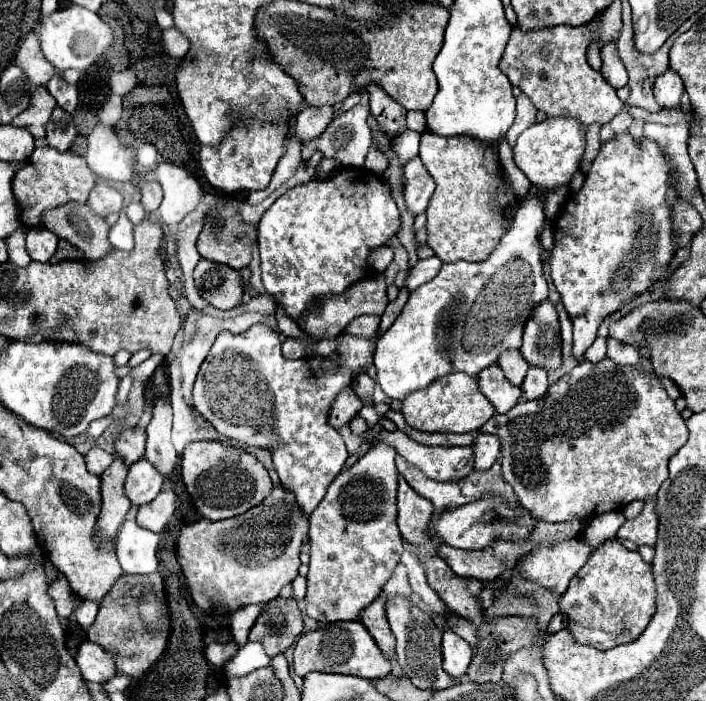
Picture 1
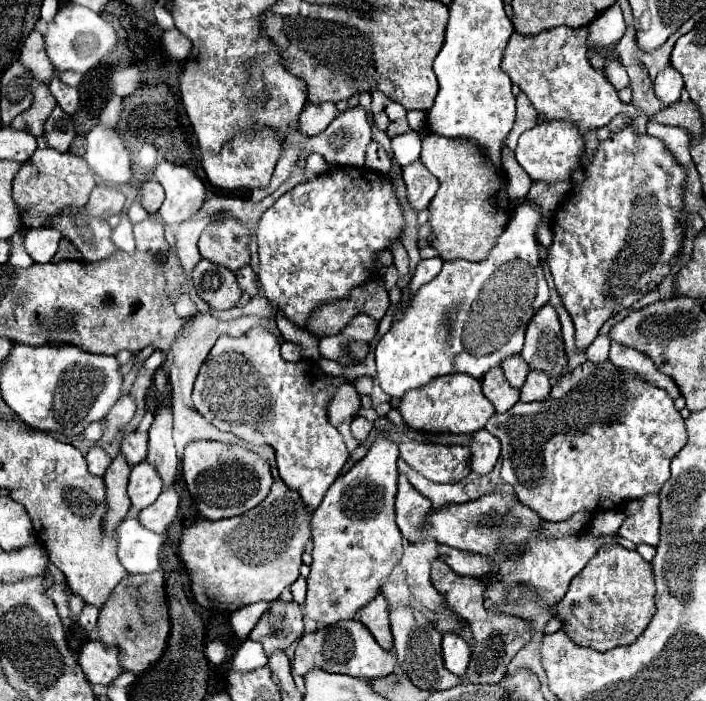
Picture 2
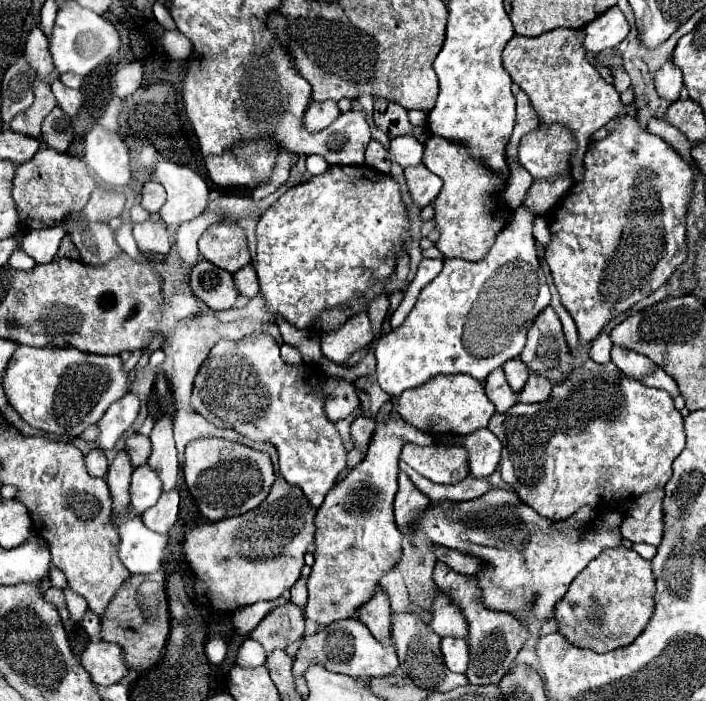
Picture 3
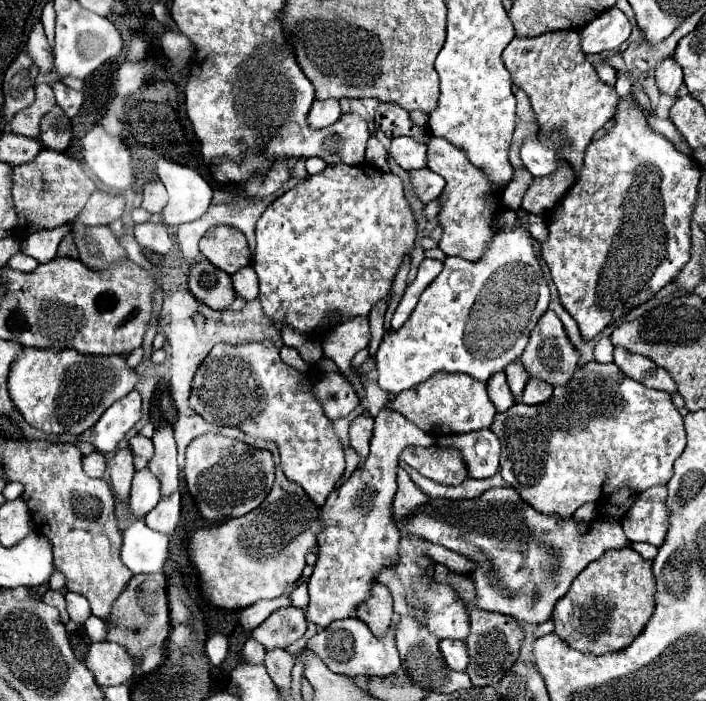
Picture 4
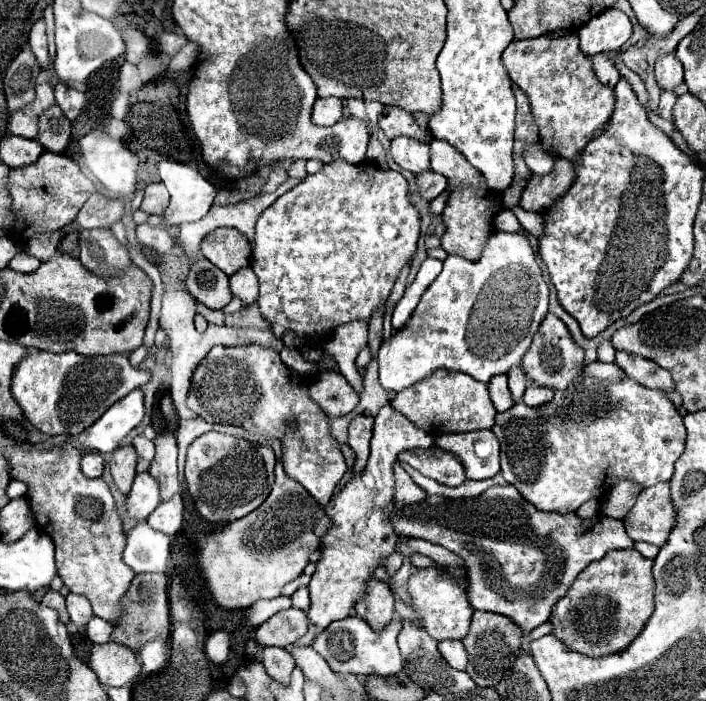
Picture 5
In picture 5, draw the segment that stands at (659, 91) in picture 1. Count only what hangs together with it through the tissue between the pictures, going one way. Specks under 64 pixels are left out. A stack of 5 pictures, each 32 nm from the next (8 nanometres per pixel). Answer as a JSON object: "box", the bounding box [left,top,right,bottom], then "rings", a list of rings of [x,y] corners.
{"box":[656,52,684,90],"rings":[[[668,52],[656,60],[656,80],[664,90],[676,90],[682,76],[684,70],[682,62],[676,58],[676,52]]]}

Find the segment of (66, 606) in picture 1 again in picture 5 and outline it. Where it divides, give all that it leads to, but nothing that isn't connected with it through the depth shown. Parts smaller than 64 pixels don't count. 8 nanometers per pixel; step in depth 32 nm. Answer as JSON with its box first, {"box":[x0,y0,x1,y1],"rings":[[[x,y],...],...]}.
{"box":[42,590,70,624],"rings":[[[48,590],[48,592],[44,594],[44,598],[42,598],[42,604],[54,608],[64,624],[70,620],[70,618],[68,618],[68,612],[66,612],[66,604],[64,604],[64,596],[62,596],[62,594],[58,594],[58,592],[54,592],[54,590]]]}

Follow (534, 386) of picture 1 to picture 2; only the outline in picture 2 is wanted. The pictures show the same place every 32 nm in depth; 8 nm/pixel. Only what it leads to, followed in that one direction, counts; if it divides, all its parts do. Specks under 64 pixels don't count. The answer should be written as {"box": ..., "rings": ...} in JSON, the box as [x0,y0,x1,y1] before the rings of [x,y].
{"box":[520,372,550,402],"rings":[[[530,372],[522,390],[520,390],[520,400],[522,402],[540,402],[550,394],[550,382],[544,372]]]}

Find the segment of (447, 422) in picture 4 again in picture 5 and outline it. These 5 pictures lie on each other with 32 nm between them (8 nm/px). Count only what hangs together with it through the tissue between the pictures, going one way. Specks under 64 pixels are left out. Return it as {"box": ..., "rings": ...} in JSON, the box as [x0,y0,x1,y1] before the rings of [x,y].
{"box":[392,368,496,436],"rings":[[[444,368],[432,372],[414,386],[398,392],[396,398],[392,400],[392,406],[398,412],[402,412],[416,428],[428,432],[430,436],[442,436],[448,432],[488,430],[494,426],[496,418],[496,408],[488,396],[486,384],[472,380],[472,376]]]}

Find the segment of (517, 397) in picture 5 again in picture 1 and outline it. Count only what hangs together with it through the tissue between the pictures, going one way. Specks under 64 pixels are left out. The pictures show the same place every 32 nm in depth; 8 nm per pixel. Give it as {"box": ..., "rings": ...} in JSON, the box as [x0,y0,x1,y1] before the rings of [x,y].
{"box":[500,352,528,386],"rings":[[[504,352],[504,356],[500,356],[500,368],[504,370],[504,376],[514,384],[520,386],[526,378],[528,372],[528,362],[520,356],[520,352]]]}

